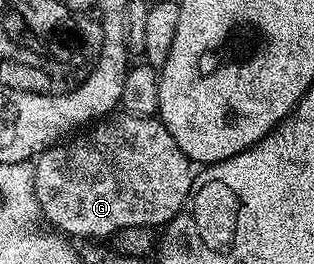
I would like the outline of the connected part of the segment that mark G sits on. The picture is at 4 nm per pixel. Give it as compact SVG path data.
M117 113L86 131L89 132L48 147L34 162L34 191L46 222L48 219L52 228L70 238L81 239L109 239L121 229L154 228L170 223L182 210L195 173L190 159L162 123L153 117Z

